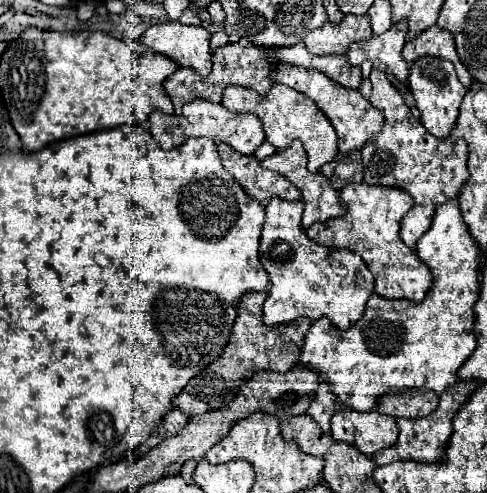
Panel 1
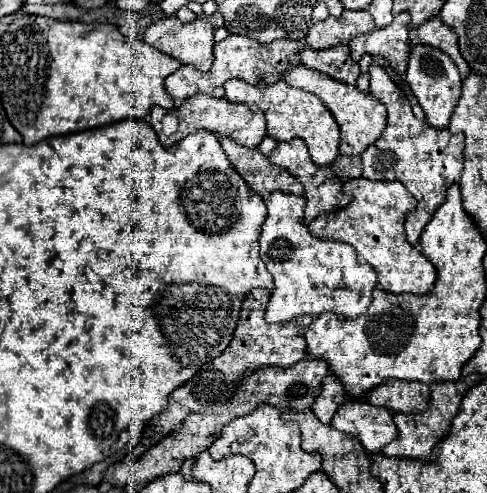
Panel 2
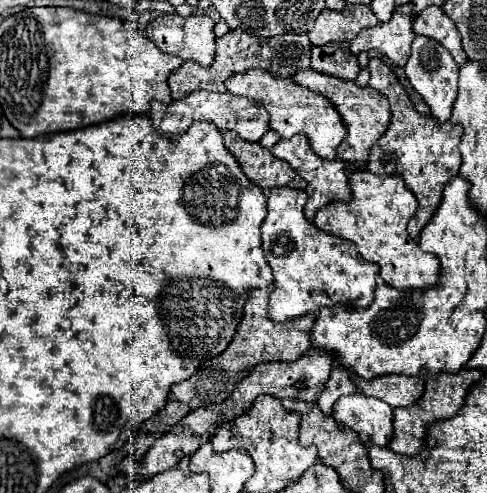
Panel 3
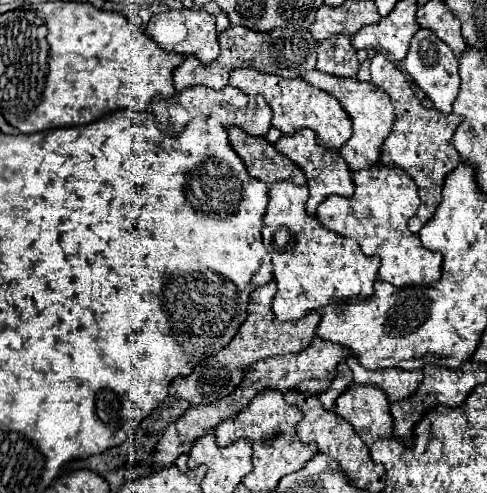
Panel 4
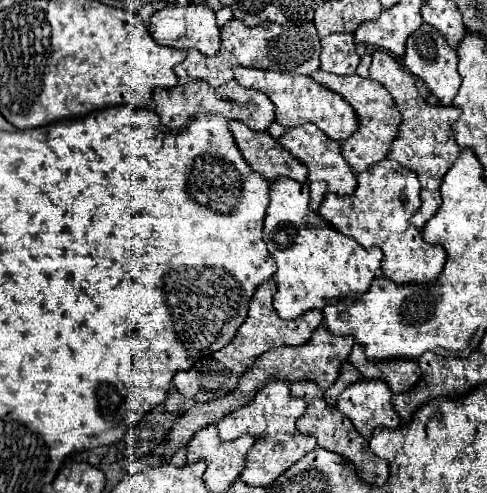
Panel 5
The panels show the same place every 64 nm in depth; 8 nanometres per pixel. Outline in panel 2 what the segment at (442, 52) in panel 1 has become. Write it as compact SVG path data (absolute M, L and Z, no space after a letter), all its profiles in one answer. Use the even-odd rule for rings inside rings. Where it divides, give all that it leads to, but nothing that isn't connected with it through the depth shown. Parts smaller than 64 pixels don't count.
M436 16L436 18L430 18L430 20L426 20L422 26L410 30L408 44L410 44L410 48L414 48L414 46L418 46L418 44L424 44L424 46L432 46L432 48L442 50L442 52L448 54L448 56L454 60L454 64L458 66L460 78L462 78L462 80L468 78L470 68L468 68L468 64L464 62L464 58L460 58L456 34L454 34L452 28L448 28L438 16Z

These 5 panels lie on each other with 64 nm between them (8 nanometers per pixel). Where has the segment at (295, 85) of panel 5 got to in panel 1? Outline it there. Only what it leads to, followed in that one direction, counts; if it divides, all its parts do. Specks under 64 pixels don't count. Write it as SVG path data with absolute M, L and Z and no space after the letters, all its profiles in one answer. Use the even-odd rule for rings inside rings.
M274 84L266 96L260 96L258 92L252 92L248 88L230 86L224 90L222 106L228 108L232 114L254 114L262 120L262 128L266 134L266 142L270 142L274 148L288 148L294 140L300 140L306 156L308 156L308 170L318 172L326 162L332 162L338 152L338 136L332 124L326 120L324 112L314 106L310 98L296 92L290 86Z

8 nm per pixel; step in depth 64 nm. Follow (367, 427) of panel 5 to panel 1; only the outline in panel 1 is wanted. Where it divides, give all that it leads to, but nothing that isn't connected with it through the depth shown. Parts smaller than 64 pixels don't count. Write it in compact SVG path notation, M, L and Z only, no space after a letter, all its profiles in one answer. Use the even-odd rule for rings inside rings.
M338 410L332 416L332 438L356 446L366 456L372 456L374 452L378 452L382 448L390 448L392 444L396 444L396 436L398 436L396 420L392 416L384 416L384 414L376 412L376 410L364 412L364 414L348 412L348 410Z

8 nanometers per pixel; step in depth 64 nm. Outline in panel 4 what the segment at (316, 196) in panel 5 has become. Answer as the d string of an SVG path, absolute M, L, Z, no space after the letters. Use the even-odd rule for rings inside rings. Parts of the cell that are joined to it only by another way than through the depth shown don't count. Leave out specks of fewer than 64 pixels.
M300 130L300 132L292 134L292 136L282 136L274 144L274 148L280 150L280 154L284 154L286 158L290 158L304 172L304 176L308 180L308 190L310 190L310 198L306 202L306 212L310 216L314 216L318 204L322 204L332 194L346 196L346 198L350 198L354 194L354 182L352 182L352 172L350 172L348 164L344 162L344 158L338 152L324 150L316 142L316 136L314 136L312 130Z

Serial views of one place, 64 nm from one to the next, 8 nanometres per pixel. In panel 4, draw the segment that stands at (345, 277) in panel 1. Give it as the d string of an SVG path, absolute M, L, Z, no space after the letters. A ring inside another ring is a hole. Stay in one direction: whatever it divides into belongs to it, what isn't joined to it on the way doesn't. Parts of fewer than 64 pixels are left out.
M276 182L268 190L270 202L264 216L262 238L272 256L274 280L278 292L272 300L272 312L280 322L300 320L308 312L320 310L328 300L372 296L378 278L380 258L368 258L356 240L348 240L326 230L318 218L306 214L308 188L290 182Z

